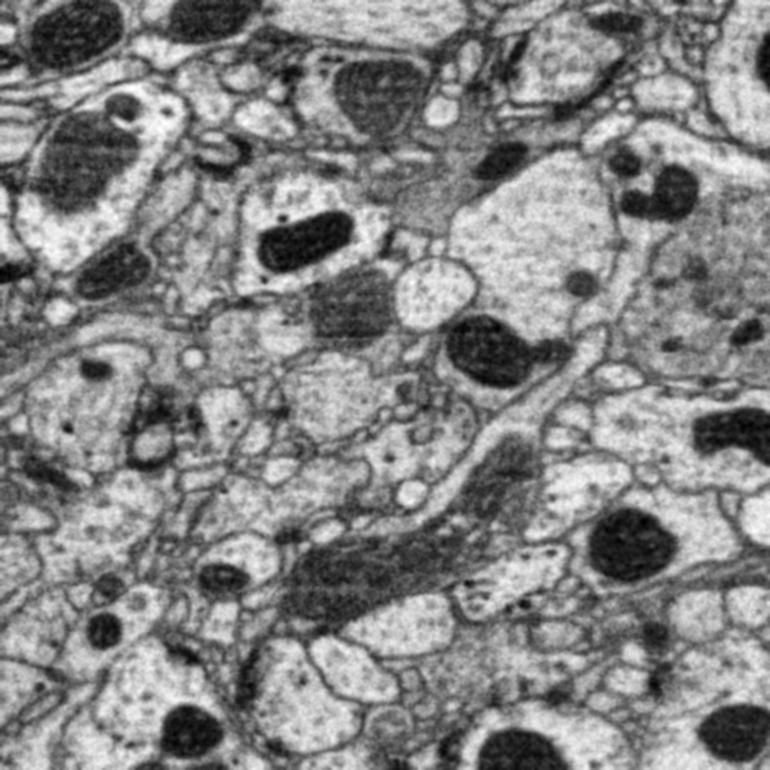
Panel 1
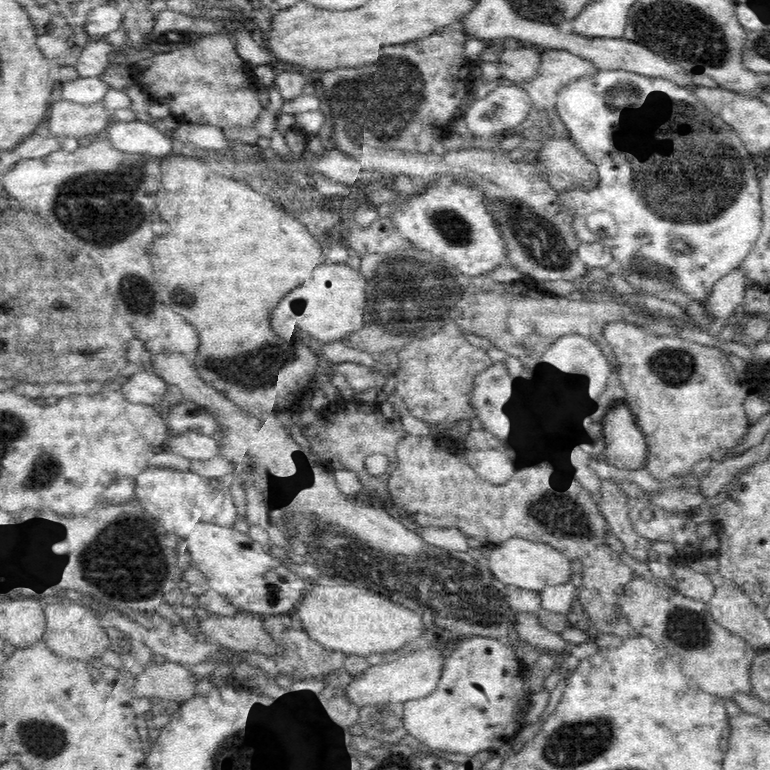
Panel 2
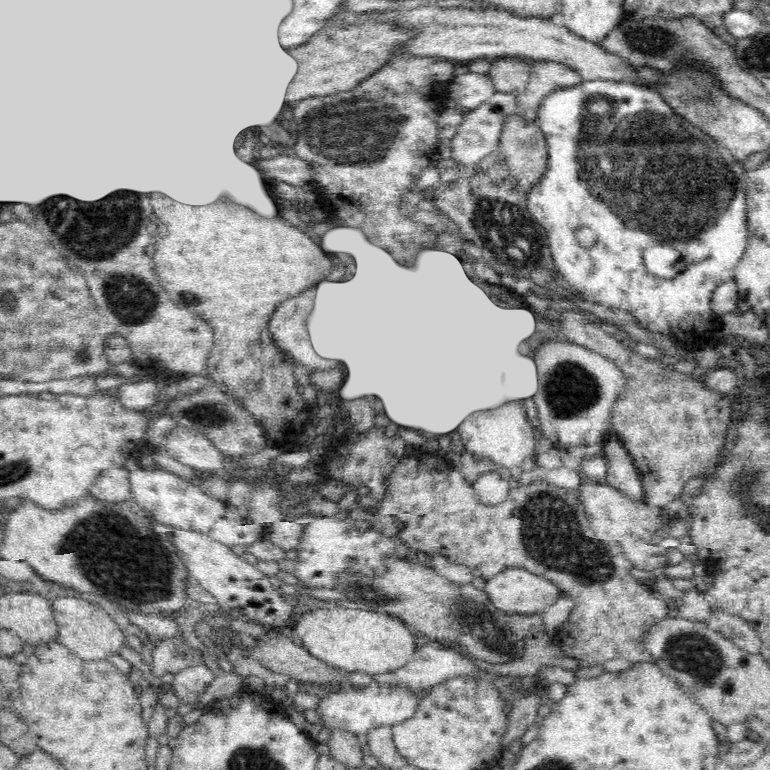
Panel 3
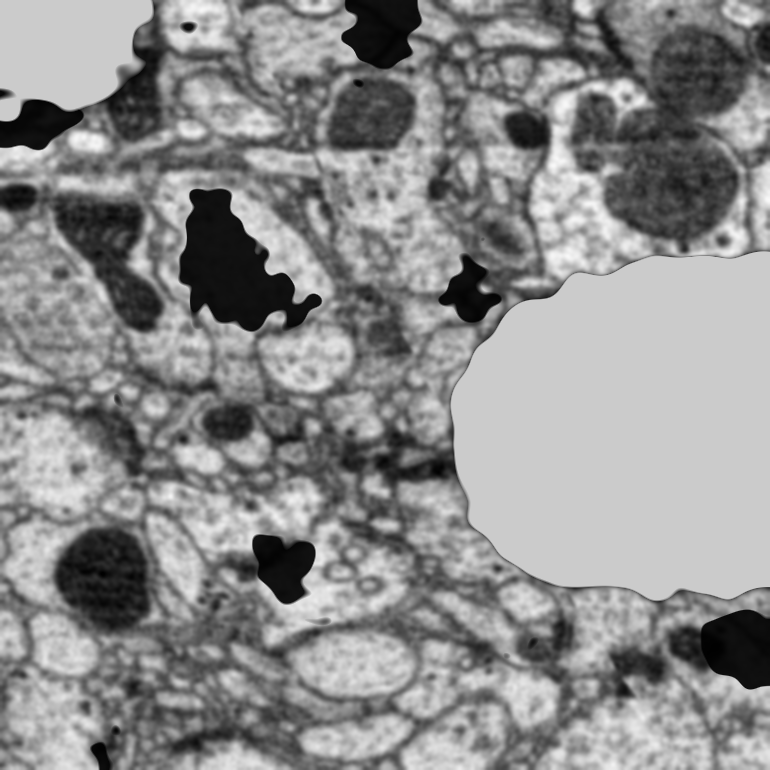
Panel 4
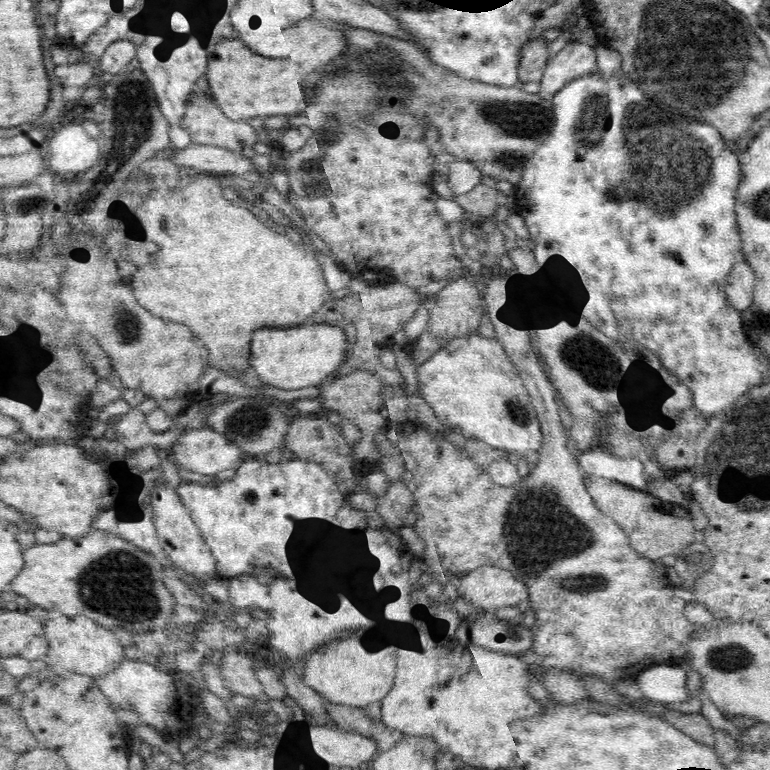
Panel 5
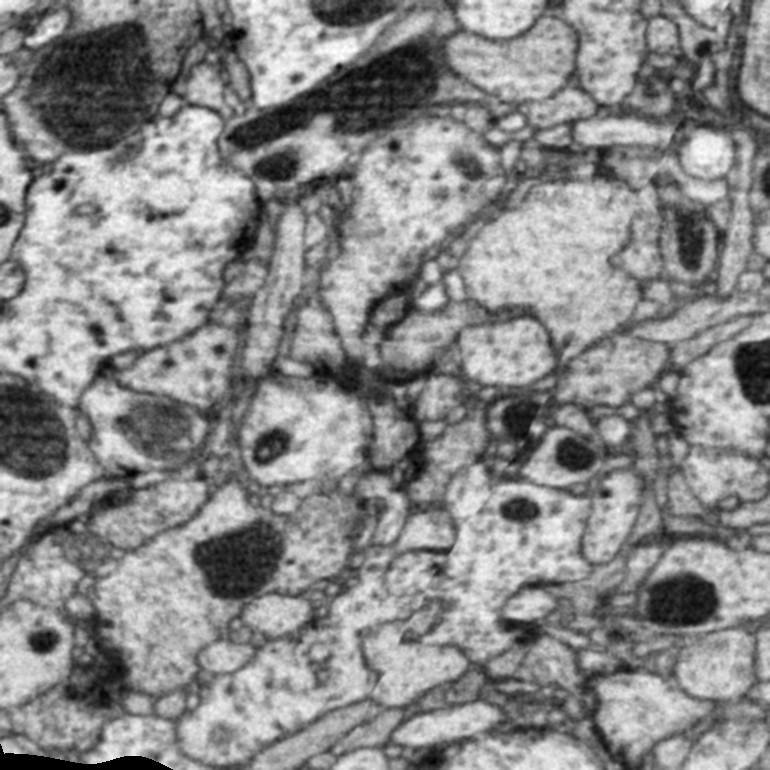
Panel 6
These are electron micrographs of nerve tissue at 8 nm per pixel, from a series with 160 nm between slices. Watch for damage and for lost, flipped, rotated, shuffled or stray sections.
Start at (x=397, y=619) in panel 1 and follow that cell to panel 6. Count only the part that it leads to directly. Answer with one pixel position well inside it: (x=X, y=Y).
(x=397, y=672)

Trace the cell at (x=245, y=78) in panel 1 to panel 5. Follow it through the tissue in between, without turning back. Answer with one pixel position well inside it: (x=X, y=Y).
(x=535, y=59)

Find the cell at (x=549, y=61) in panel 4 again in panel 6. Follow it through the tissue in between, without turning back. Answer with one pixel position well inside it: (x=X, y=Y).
(x=204, y=87)

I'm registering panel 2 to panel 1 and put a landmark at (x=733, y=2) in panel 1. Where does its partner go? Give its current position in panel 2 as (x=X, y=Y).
(x=24, y=20)

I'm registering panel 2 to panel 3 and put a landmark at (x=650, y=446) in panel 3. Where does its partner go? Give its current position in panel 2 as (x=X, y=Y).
(x=658, y=431)

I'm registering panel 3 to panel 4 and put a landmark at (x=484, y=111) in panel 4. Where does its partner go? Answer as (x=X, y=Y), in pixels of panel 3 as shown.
(x=476, y=119)

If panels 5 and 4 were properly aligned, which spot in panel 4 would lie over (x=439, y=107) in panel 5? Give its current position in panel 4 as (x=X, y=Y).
(x=439, y=113)

